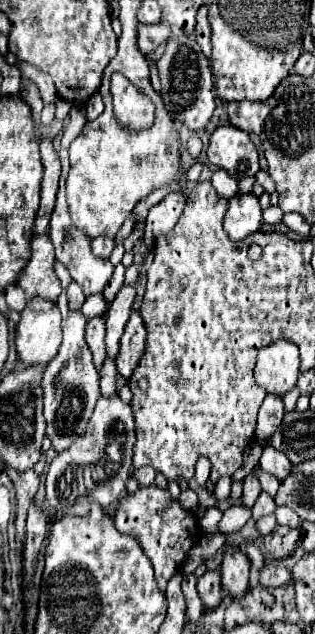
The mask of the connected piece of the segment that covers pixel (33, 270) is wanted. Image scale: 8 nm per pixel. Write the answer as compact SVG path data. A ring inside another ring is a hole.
M35 236L31 240L31 258L19 272L17 286L23 288L27 298L55 300L61 294L61 282L53 270L55 254L49 236Z

